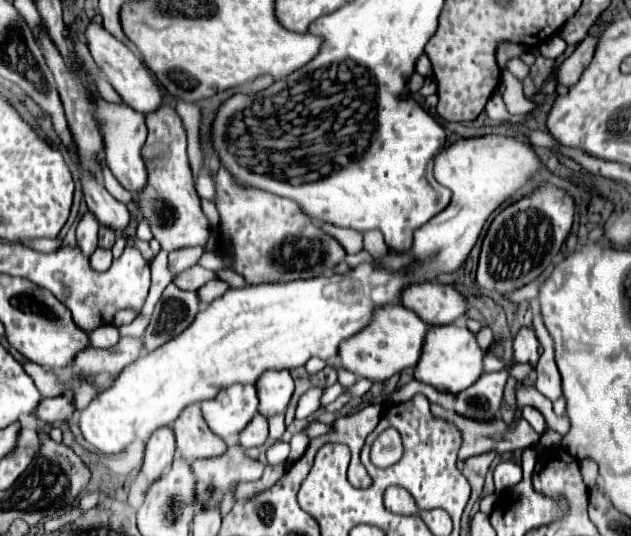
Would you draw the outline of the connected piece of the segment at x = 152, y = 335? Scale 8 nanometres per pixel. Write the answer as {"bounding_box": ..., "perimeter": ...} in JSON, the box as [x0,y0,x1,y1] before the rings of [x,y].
{"bounding_box":[141,284,201,352],"perimeter":[[[169,284],[155,304],[151,322],[141,336],[143,350],[153,352],[155,348],[169,342],[173,334],[181,334],[193,322],[199,308],[201,306],[195,292],[187,292],[177,288],[175,284]]]}

